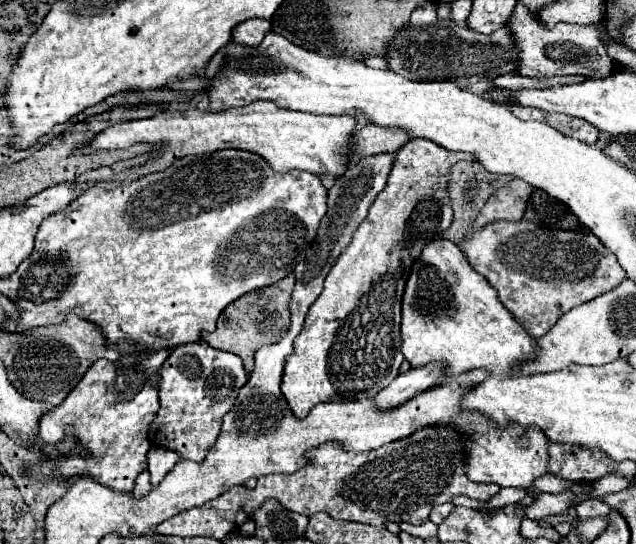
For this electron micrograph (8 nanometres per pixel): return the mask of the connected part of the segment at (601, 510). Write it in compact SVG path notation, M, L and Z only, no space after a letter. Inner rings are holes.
M585 500L575 510L577 510L577 516L581 520L595 518L595 516L607 516L609 514L609 506L603 500Z

